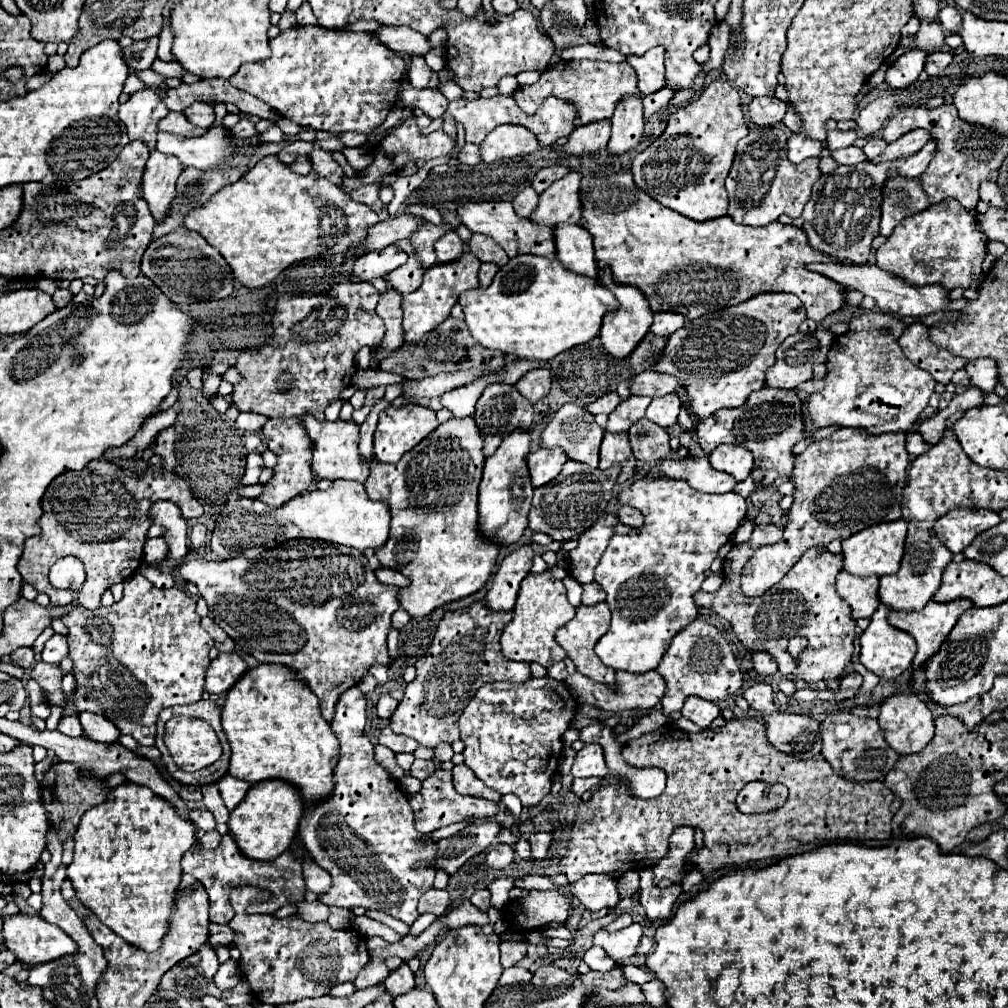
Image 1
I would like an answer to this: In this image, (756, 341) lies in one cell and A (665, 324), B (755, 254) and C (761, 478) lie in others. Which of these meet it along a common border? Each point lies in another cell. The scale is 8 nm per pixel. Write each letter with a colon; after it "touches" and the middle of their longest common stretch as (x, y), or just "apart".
A: touches (678, 329)
B: touches (752, 297)
C: touches (732, 407)

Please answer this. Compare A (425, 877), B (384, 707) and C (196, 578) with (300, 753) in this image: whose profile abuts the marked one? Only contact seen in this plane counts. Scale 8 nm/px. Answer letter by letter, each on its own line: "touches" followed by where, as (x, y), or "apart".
A: touches (333, 768)
B: apart
C: touches (317, 697)

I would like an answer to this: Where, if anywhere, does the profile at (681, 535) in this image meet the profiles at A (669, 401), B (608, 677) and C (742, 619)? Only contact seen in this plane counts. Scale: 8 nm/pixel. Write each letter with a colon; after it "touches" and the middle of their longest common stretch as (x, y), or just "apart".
A: apart
B: touches (601, 637)
C: touches (694, 599)

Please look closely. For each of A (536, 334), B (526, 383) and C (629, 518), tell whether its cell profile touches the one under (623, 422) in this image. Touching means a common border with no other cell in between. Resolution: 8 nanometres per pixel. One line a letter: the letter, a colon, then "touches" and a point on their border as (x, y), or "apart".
A: apart
B: apart
C: apart

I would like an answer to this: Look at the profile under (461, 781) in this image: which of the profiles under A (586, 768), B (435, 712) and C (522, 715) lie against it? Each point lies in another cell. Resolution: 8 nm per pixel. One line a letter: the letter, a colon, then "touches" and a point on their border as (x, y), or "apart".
A: apart
B: apart
C: touches (481, 779)

